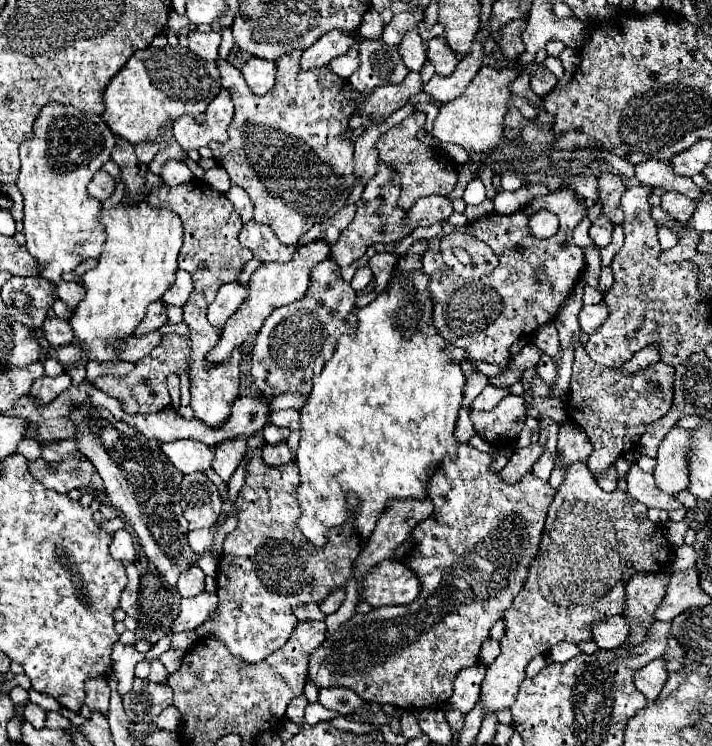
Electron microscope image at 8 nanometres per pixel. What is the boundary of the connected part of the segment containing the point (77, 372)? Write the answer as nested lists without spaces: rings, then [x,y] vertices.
[[[79,362],[77,366],[67,366],[65,372],[71,376],[73,384],[79,384],[79,382],[85,380],[85,364],[83,362]]]

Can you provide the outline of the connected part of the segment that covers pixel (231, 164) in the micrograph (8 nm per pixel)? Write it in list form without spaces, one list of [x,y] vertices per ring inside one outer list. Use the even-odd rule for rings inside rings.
[[[293,50],[291,54],[283,54],[277,60],[277,64],[281,64],[277,82],[273,90],[265,96],[251,94],[247,90],[243,74],[227,60],[217,58],[221,70],[221,84],[225,90],[231,92],[231,98],[235,102],[235,118],[229,124],[229,140],[225,143],[211,142],[208,145],[215,162],[221,168],[227,168],[231,184],[241,186],[249,194],[255,206],[253,220],[259,224],[267,224],[283,244],[297,244],[299,236],[307,232],[313,224],[325,222],[325,218],[331,218],[337,210],[345,206],[355,184],[355,174],[353,174],[353,142],[341,138],[341,134],[349,130],[351,116],[361,110],[371,118],[383,120],[393,110],[399,110],[413,94],[417,94],[423,84],[419,72],[409,72],[401,84],[379,86],[371,98],[365,98],[363,94],[357,94],[357,90],[349,88],[347,80],[333,74],[329,66],[303,72],[299,68],[299,58],[301,50]]]

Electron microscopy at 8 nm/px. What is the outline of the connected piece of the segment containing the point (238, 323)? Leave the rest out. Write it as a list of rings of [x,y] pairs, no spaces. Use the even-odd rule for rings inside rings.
[[[313,242],[309,246],[299,246],[293,260],[291,262],[285,262],[285,264],[261,264],[261,268],[251,276],[249,280],[249,294],[245,298],[245,302],[241,304],[241,308],[225,322],[223,326],[223,332],[221,332],[221,338],[217,342],[217,346],[207,354],[207,362],[209,366],[215,366],[215,364],[221,364],[221,362],[227,362],[231,358],[231,352],[235,348],[239,348],[249,336],[257,334],[257,330],[263,326],[265,318],[285,306],[285,304],[291,304],[291,302],[297,302],[305,296],[307,288],[309,288],[309,278],[311,278],[311,268],[325,260],[327,256],[331,254],[331,246],[325,244],[325,242]]]

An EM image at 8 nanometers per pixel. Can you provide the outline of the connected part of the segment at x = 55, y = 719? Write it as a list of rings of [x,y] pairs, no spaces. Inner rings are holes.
[[[47,712],[45,718],[45,728],[69,728],[69,720],[63,716],[57,716],[57,712]]]

